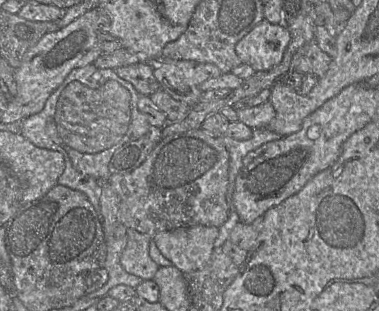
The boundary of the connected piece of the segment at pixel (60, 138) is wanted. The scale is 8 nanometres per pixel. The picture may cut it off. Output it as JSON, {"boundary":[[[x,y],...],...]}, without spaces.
{"boundary":[[[93,63],[83,67],[75,68],[68,74],[63,83],[49,96],[44,105],[44,108],[40,112],[33,114],[21,121],[21,135],[31,141],[37,147],[59,151],[63,154],[65,161],[65,169],[58,178],[58,184],[84,193],[88,197],[89,201],[91,202],[97,213],[100,215],[101,186],[104,183],[109,183],[109,162],[114,152],[125,143],[137,140],[143,135],[152,132],[154,129],[149,124],[146,116],[141,113],[138,108],[138,100],[140,97],[141,95],[137,92],[135,87],[130,82],[120,78],[116,74],[114,69],[100,69],[97,68]]]}

